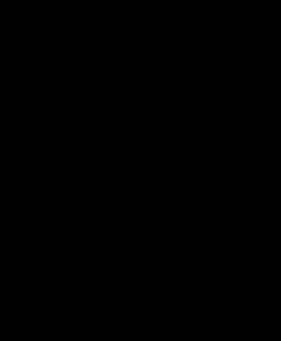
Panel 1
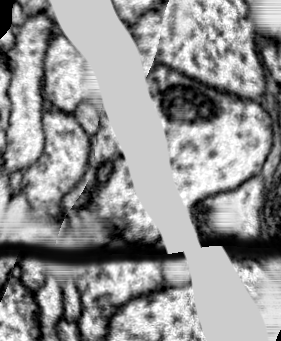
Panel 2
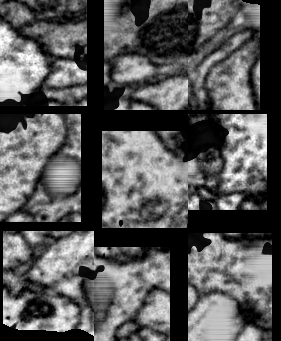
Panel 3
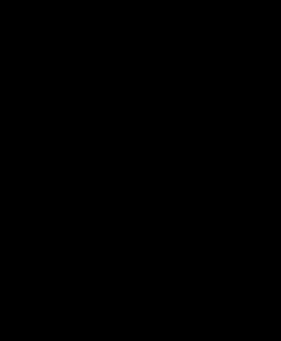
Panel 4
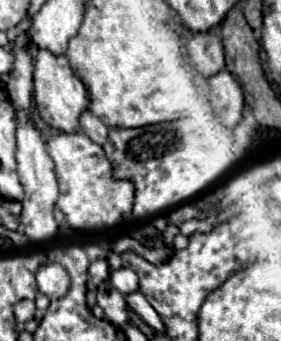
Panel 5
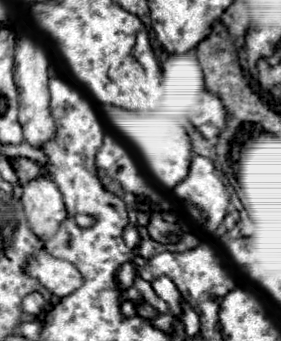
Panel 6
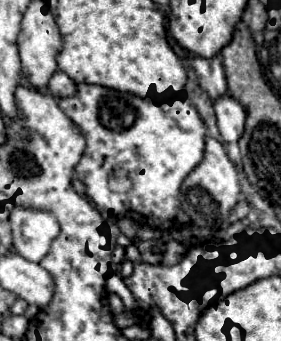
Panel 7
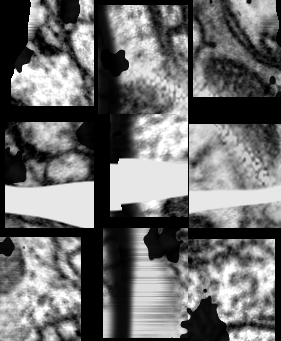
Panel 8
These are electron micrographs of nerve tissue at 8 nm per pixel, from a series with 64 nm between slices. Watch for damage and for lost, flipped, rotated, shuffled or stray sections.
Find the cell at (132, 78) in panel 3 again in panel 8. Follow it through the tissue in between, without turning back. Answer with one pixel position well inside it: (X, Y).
(183, 46)

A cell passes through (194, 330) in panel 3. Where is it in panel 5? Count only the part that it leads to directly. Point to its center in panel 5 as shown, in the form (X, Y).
(55, 282)

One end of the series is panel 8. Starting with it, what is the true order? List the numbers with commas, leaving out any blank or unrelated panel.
8, 5, 2, 6, 7, 3

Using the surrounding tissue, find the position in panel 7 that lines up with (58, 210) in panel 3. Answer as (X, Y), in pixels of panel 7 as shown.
(79, 115)

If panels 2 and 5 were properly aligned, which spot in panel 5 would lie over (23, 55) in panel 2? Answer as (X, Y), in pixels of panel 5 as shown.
(15, 75)

